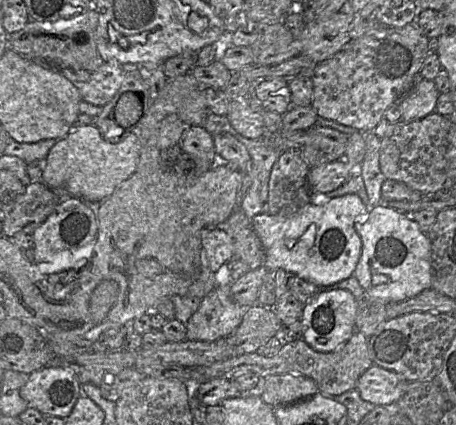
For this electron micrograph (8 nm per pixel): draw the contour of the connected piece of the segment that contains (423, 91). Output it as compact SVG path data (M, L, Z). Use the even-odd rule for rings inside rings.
M419 77L400 98L401 121L410 123L435 112L440 92L433 80Z

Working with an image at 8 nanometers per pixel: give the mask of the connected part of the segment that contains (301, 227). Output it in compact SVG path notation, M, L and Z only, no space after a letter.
M346 194L328 202L309 204L296 214L281 217L260 213L252 218L252 227L259 237L265 252L264 266L274 272L279 269L293 273L320 288L337 284L354 275L362 252L362 240L355 229L357 217L367 213L367 206L355 194Z

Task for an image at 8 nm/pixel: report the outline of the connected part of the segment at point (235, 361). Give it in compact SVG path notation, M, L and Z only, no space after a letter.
M356 331L351 338L340 348L332 352L319 352L308 345L305 340L298 339L286 343L279 352L267 357L257 352L230 356L208 366L195 367L198 380L214 378L233 379L240 372L253 372L259 377L267 377L276 374L300 374L313 379L320 392L325 395L338 396L357 387L360 376L373 365L370 358L368 337Z

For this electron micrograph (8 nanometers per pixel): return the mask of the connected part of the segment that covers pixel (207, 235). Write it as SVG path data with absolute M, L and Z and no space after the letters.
M205 229L201 242L205 250L205 260L212 272L217 272L221 266L235 257L233 239L222 229Z

